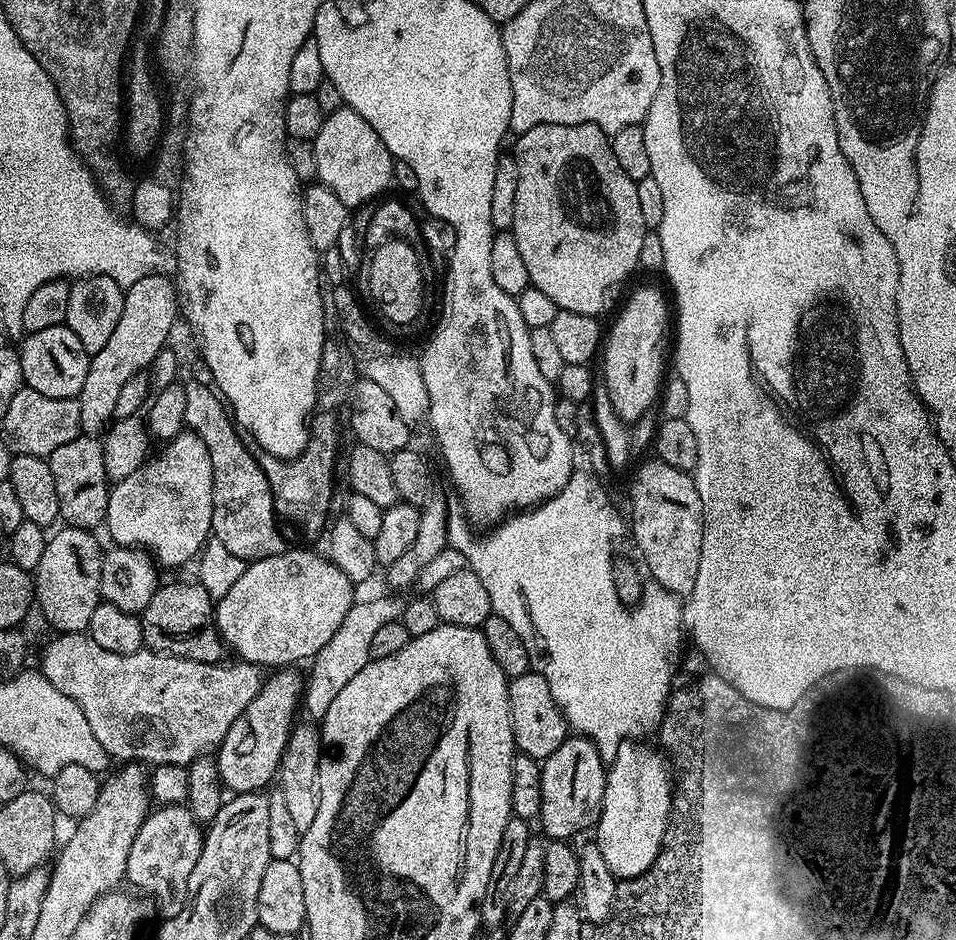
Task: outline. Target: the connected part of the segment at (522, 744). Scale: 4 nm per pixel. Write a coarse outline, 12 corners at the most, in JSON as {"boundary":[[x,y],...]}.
{"boundary":[[543,672],[508,682],[519,755],[543,762],[570,729]]}

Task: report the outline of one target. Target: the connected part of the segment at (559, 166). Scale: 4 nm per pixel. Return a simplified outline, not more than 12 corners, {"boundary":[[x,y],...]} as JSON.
{"boundary":[[596,124],[515,139],[528,283],[599,317],[638,268],[637,181]]}

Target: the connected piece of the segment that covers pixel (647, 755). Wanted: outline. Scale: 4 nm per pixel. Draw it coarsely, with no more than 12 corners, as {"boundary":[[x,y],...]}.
{"boundary":[[648,742],[607,765],[594,843],[617,881],[658,858],[673,777]]}

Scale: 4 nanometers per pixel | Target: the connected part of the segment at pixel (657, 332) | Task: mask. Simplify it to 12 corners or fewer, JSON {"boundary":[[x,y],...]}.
{"boundary":[[624,304],[602,344],[618,418],[639,422],[662,391],[670,304]]}

